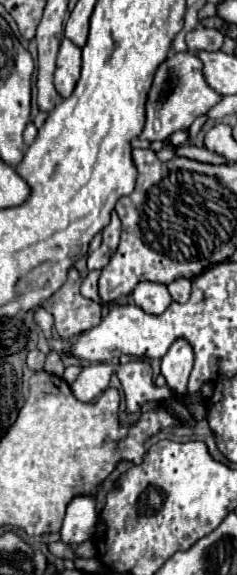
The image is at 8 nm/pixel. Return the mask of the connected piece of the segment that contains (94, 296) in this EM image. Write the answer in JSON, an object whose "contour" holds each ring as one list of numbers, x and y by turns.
{"contour":[[91,270,85,278,83,278,83,284,81,284,81,294,97,304,101,304,101,298,99,298,99,290,97,290,97,280,99,280,99,270]]}

